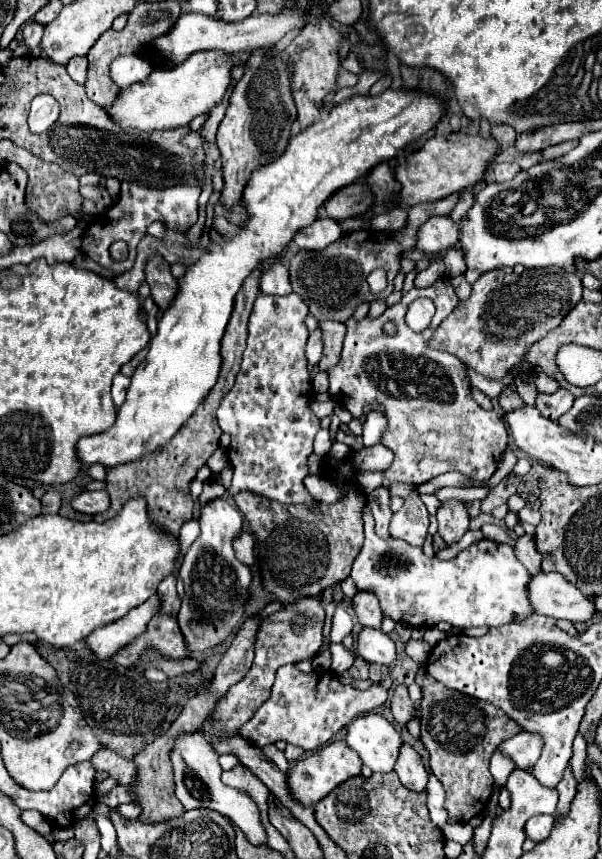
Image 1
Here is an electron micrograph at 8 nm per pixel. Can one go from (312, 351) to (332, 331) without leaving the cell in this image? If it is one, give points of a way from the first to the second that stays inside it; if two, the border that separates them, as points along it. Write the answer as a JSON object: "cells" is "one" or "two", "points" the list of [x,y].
{"cells":"two","points":[[320,327],[322,328],[322,341],[324,342],[324,350],[322,353],[321,361],[319,362],[320,370]]}

